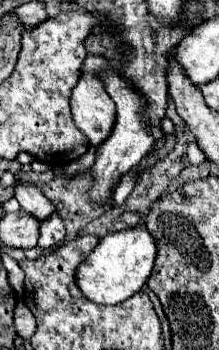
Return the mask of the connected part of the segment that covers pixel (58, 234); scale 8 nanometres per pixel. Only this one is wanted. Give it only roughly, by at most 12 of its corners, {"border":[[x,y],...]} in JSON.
{"border":[[54,214],[40,224],[40,248],[58,246],[66,236],[64,220]]}

